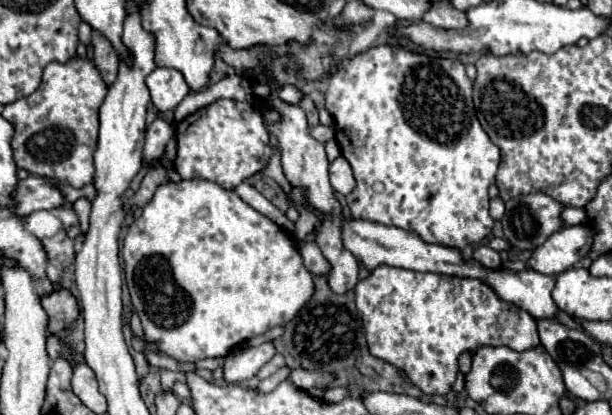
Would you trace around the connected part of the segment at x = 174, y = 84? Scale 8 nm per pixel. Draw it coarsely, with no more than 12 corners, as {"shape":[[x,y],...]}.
{"shape":[[156,67],[146,77],[162,113],[190,91],[182,73]]}

